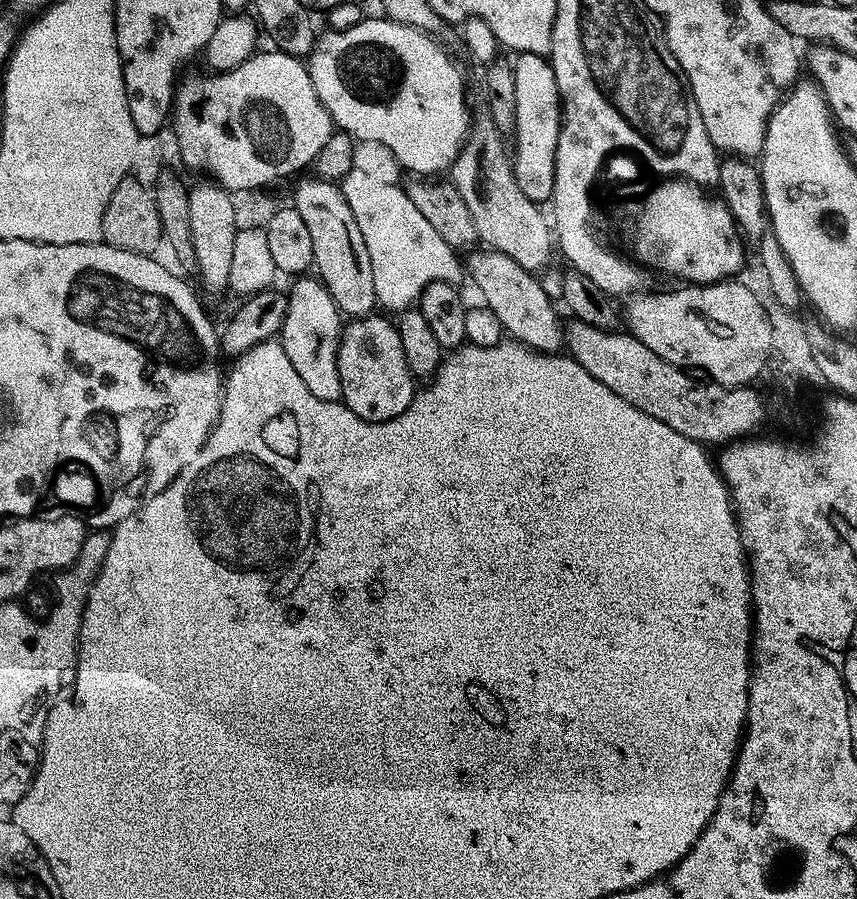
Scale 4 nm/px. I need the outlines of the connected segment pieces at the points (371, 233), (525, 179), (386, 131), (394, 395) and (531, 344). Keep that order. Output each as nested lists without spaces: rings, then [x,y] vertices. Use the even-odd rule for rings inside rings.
[[[356,166],[342,179],[342,191],[350,206],[350,214],[354,214],[354,222],[358,222],[362,242],[366,242],[366,254],[370,254],[370,271],[374,274],[374,290],[381,305],[385,304],[388,308],[395,304],[411,305],[428,283],[451,277],[451,272],[456,268],[457,253],[444,241],[442,234],[438,234],[438,230],[434,230],[434,226],[422,218],[418,206],[410,202],[403,187],[399,188],[380,176],[371,176],[366,169]]]
[[[529,52],[517,55],[514,60],[514,94],[516,95],[516,156],[512,160],[512,172],[516,175],[518,190],[526,198],[548,202],[554,190],[554,158],[560,133],[560,91],[554,78],[551,63],[543,56]]]
[[[365,18],[360,24],[350,26],[348,29],[340,31],[328,30],[324,36],[321,35],[317,39],[316,44],[312,47],[312,55],[307,57],[306,67],[314,90],[318,94],[318,98],[322,102],[322,106],[332,115],[333,125],[339,131],[348,133],[357,141],[373,140],[376,144],[381,144],[384,148],[392,151],[392,156],[404,168],[416,172],[412,174],[432,174],[428,172],[440,172],[451,169],[453,160],[461,155],[462,145],[465,143],[466,137],[470,132],[470,116],[468,120],[468,108],[464,105],[464,80],[460,77],[458,69],[452,65],[452,60],[431,40],[429,33],[422,28],[414,28],[410,24],[399,24],[396,20],[387,18],[379,18],[380,20],[371,20]]]
[[[373,314],[349,319],[336,346],[336,365],[342,402],[358,418],[377,424],[394,419],[410,406],[414,380],[404,366],[400,329],[386,317]]]
[[[491,250],[473,251],[468,260],[468,272],[480,291],[483,303],[498,318],[501,329],[508,332],[513,341],[534,352],[556,354],[562,348],[562,324],[556,317],[556,308],[548,292],[536,281],[537,277],[527,272],[514,258]],[[476,252],[476,253],[475,253]]]

